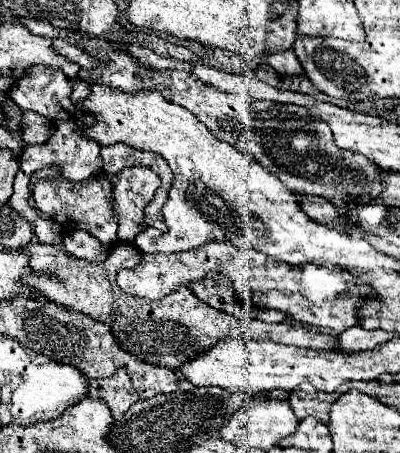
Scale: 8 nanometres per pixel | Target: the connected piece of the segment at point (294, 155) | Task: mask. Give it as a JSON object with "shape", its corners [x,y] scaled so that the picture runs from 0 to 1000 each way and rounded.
{"shape":[[[53,42],[53,51],[83,77],[123,82],[123,86],[163,86],[178,99],[203,104],[213,117],[265,141],[248,143],[235,155],[200,152],[193,177],[183,179],[183,210],[178,210],[183,223],[208,223],[223,210],[220,172],[238,159],[238,166],[253,166],[240,179],[243,185],[283,196],[398,201],[428,227],[458,232],[483,254],[493,254],[493,263],[503,263],[553,311],[593,325],[598,333],[633,342],[633,351],[643,351],[658,369],[668,369],[668,377],[688,382],[693,395],[728,422],[798,430],[798,435],[818,435],[828,444],[858,444],[858,448],[928,448],[928,439],[948,439],[948,430],[958,430],[958,408],[948,404],[948,386],[958,382],[958,373],[948,373],[948,364],[928,360],[923,351],[908,351],[908,342],[898,338],[848,329],[828,307],[828,285],[818,280],[818,272],[808,272],[803,263],[788,263],[763,236],[688,227],[688,223],[648,223],[623,210],[558,205],[498,179],[493,166],[478,166],[468,157],[443,157],[443,152],[388,157],[388,152],[358,148],[318,113],[288,108],[273,91],[233,86],[193,68],[138,64],[123,51],[113,51],[113,42]]]}

